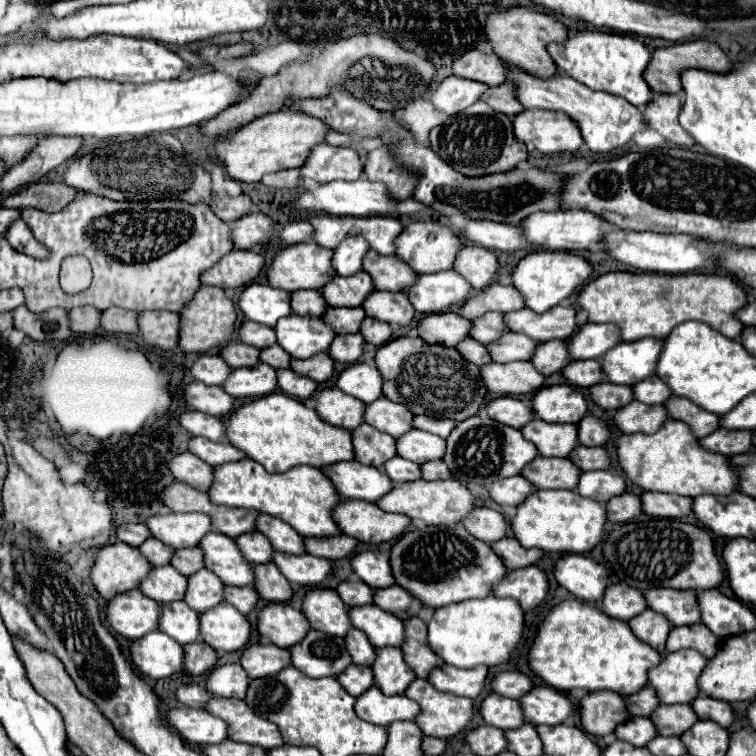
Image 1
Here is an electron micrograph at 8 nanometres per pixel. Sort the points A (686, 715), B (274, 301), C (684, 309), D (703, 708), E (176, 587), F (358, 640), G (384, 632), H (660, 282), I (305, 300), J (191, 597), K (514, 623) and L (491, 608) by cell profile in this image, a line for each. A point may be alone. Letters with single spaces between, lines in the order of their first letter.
A
B
C H
D
E
F
G
I
J
K L

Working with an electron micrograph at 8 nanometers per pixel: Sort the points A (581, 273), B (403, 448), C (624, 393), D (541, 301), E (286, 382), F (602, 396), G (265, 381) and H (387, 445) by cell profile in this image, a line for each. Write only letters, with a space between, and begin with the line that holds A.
A D
B
C F
E
G
H

